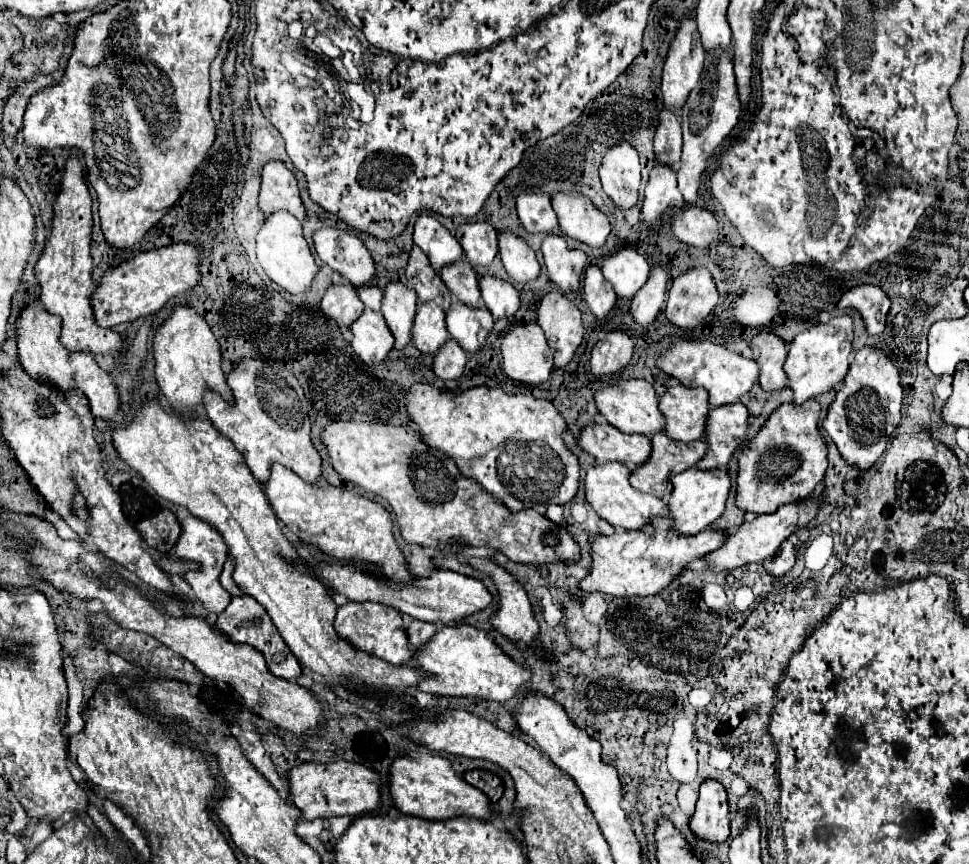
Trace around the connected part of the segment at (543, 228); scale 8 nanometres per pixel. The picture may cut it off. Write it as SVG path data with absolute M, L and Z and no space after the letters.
M525 192L517 198L517 214L529 234L551 234L559 222L553 214L551 198L541 192Z

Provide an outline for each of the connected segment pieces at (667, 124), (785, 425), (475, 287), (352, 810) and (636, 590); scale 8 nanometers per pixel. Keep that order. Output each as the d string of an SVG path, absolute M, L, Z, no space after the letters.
M663 110L655 132L655 160L677 170L681 162L681 124L673 112Z
M809 400L805 404L781 404L765 422L761 432L749 440L739 452L739 476L737 476L737 506L745 512L767 514L775 512L779 506L789 504L797 498L809 496L815 486L823 480L827 470L827 442L819 434L819 416L821 404Z
M457 260L457 264L449 264L445 270L441 270L441 278L459 302L465 306L481 306L477 272L469 262Z
M305 762L289 770L289 790L293 794L295 806L303 812L303 818L331 818L331 816L361 816L371 814L381 808L381 776L359 762L333 762L315 764Z
M669 516L653 518L645 530L615 532L611 536L597 536L591 540L593 546L593 568L591 574L581 580L583 592L603 592L611 596L653 596L663 592L673 580L677 580L685 566L697 558L717 550L725 540L725 530L703 530L701 534L685 536L679 534Z

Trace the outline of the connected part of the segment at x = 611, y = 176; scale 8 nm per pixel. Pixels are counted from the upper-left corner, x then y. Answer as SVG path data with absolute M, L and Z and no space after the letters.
M627 142L611 148L599 168L601 184L605 194L621 210L629 210L637 204L639 184L641 184L639 156Z

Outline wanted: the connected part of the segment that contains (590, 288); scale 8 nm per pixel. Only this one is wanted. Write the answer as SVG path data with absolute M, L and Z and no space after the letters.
M589 264L585 270L585 282L583 282L583 296L589 306L589 310L597 316L597 320L605 320L609 312L615 306L617 294L609 282L605 282L601 268L595 264Z

